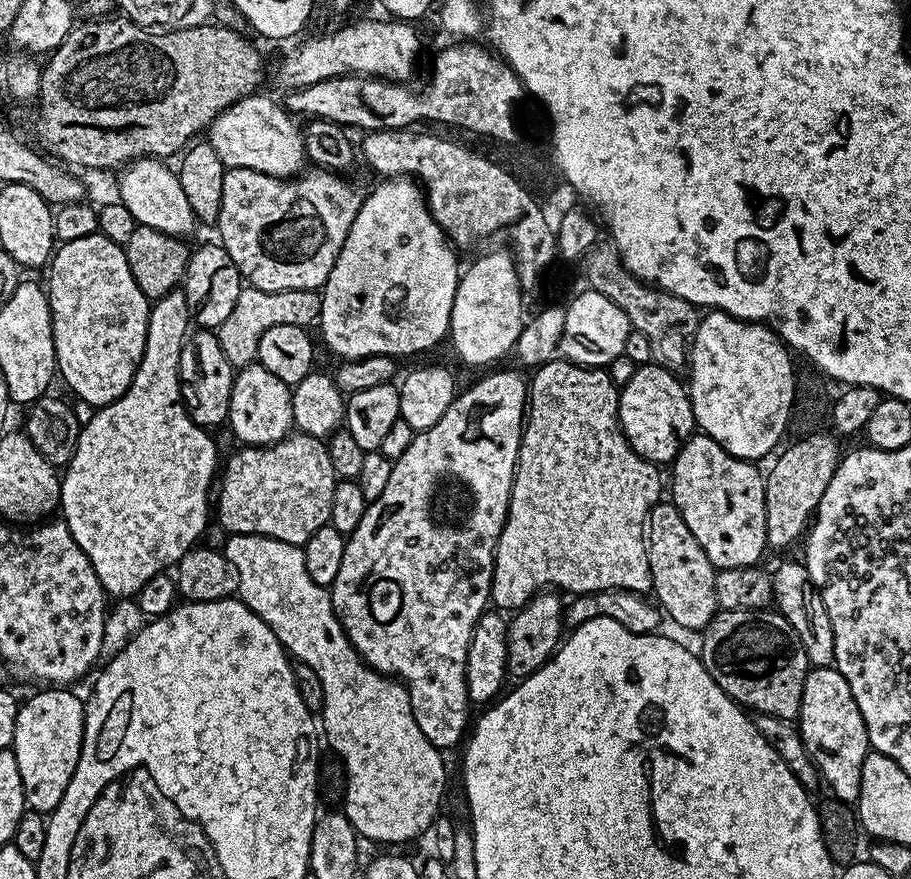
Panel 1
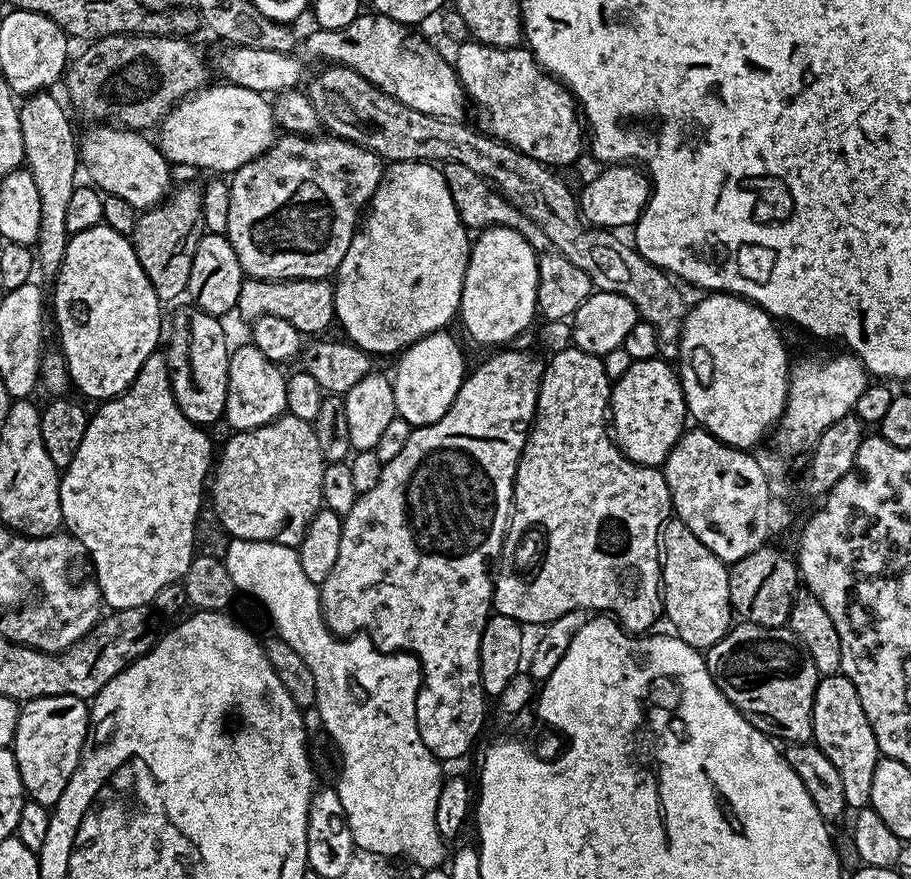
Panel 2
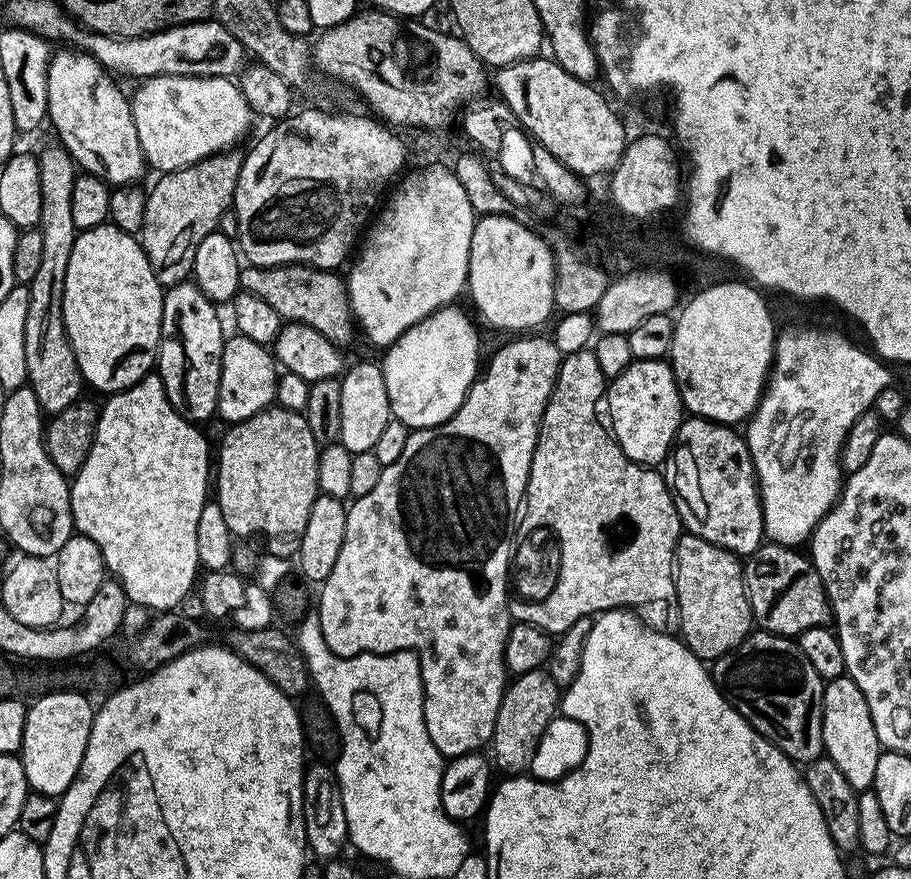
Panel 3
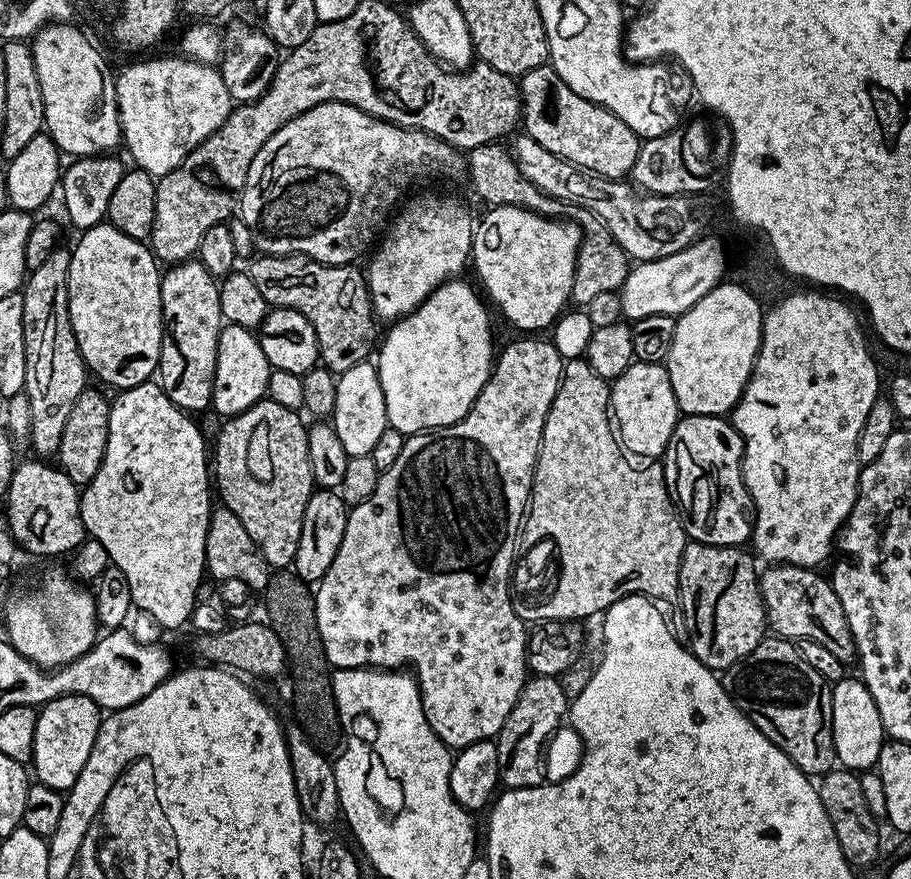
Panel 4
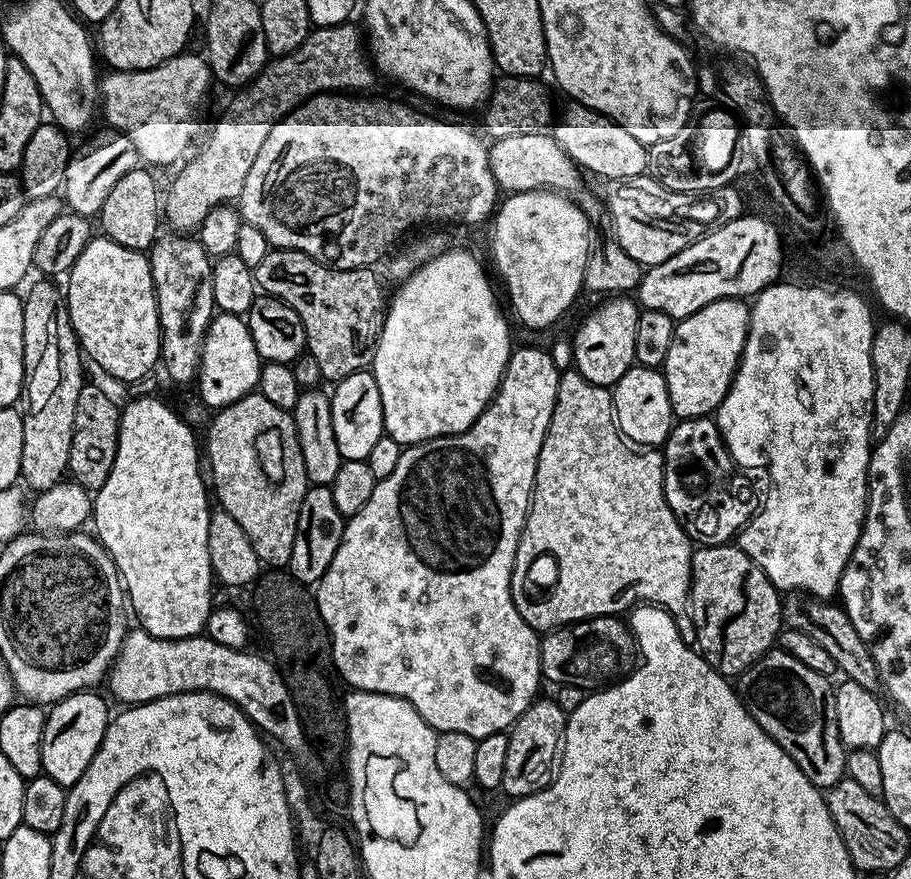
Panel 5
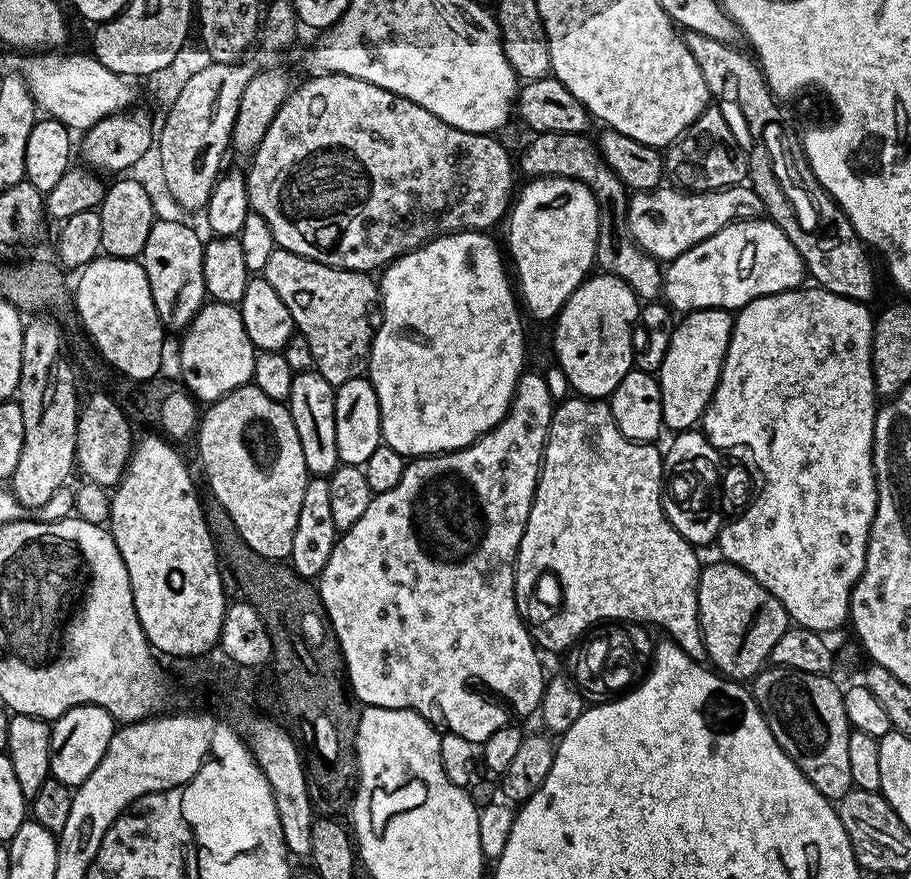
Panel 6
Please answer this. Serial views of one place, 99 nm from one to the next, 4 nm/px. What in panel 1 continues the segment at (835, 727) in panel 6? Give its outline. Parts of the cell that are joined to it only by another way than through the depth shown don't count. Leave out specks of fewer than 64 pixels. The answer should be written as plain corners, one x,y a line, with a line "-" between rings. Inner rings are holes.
767,607
729,608
717,611
702,633
704,645
699,658
710,678
722,686
729,698
753,713
791,722
799,717
802,686
810,665
802,638
785,616

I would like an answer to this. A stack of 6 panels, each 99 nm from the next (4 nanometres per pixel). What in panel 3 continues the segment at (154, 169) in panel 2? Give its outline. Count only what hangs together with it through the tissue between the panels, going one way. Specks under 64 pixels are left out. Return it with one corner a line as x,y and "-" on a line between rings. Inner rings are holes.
79,50
58,51
48,64
49,104
47,119
56,127
59,143
87,175
97,176
109,186
136,184
139,176
146,172
146,161
142,146
138,142
138,130
134,126
132,101
115,84
113,73
102,67
96,59

